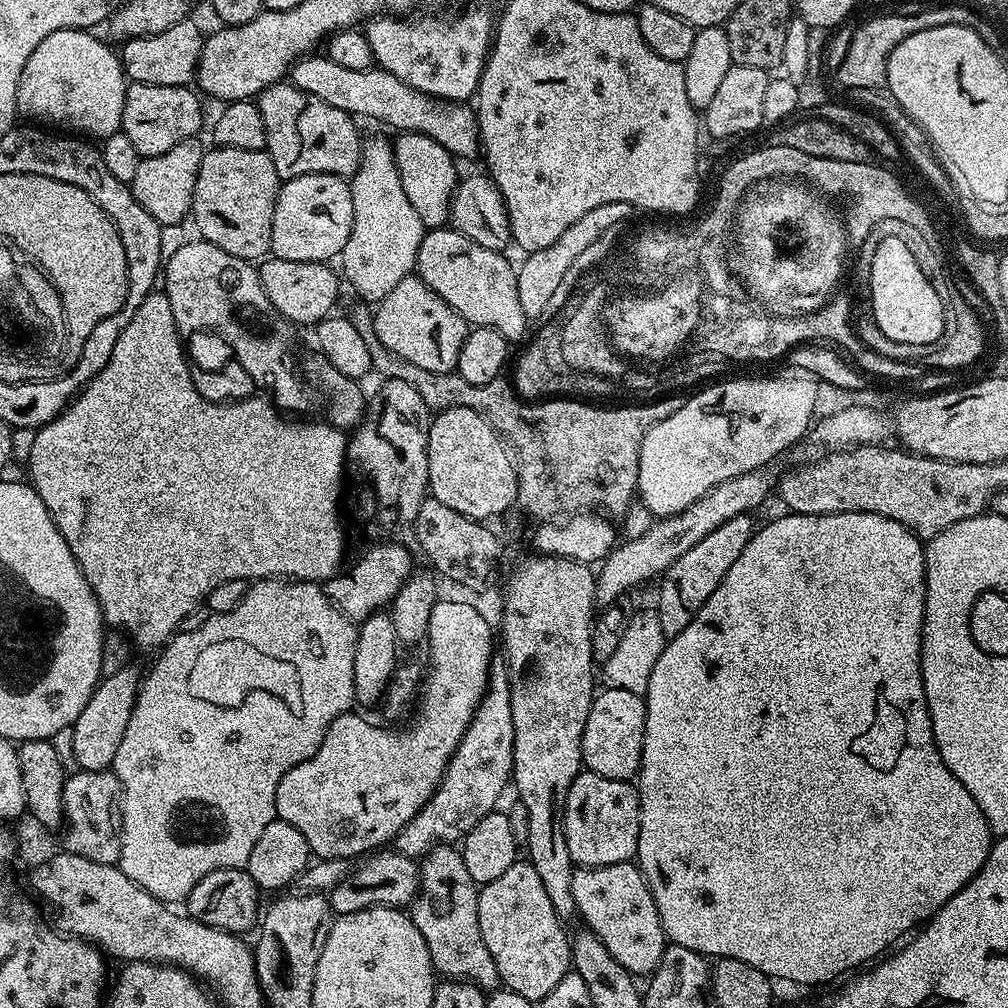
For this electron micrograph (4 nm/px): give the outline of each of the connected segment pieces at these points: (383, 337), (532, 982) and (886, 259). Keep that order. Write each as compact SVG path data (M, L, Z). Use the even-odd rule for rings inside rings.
M413 274L402 278L390 294L386 294L375 305L372 325L376 337L394 354L422 366L422 370L451 372L458 362L462 342L467 338L470 325L463 320L445 300L441 298L419 276Z
M517 859L515 864L502 873L494 882L483 885L479 889L478 926L482 930L482 942L486 942L486 950L490 950L490 958L494 958L494 966L498 966L500 984L507 991L522 994L522 998L539 1002L562 982L562 978L570 971L572 963L572 946L569 933L564 933L565 925L554 914L554 906L550 906L550 898L542 887L542 878L538 878L538 870L527 859Z
M884 236L877 242L866 283L872 291L871 314L878 330L882 330L888 340L925 346L935 345L945 335L945 301L934 290L929 273L922 270L917 253L912 253L911 246L902 237Z

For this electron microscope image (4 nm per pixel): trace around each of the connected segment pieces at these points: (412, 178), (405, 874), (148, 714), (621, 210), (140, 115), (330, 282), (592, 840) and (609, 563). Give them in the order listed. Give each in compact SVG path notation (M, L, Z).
M402 132L395 138L397 140L392 144L392 153L396 155L398 178L402 178L402 190L406 190L410 206L414 206L418 218L422 218L425 229L445 227L450 220L452 196L456 193L458 183L457 161L451 152L434 142L434 138L426 138L426 134Z
M376 850L357 864L360 865L357 868L355 865L347 876L341 878L338 886L327 893L328 903L332 905L336 916L345 916L354 910L366 908L403 909L411 905L420 892L420 869L411 856L403 856L395 850Z
M269 578L267 580L258 580L251 585L252 588L240 601L237 602L236 608L232 608L229 612L220 612L217 616L212 616L209 620L204 620L200 624L200 628L192 628L189 632L185 630L177 631L176 635L164 645L160 656L152 664L152 669L146 672L143 677L140 692L136 695L136 705L130 714L130 722L126 726L126 734L122 734L122 743L118 745L118 754L114 754L114 762L111 771L115 772L118 782L124 791L124 801L120 803L122 810L122 830L120 831L120 858L118 867L124 871L126 878L130 878L138 887L144 888L154 898L165 902L176 902L172 900L187 901L190 890L194 890L194 886L198 886L198 882L202 878L206 878L206 874L210 874L214 870L222 870L223 868L244 868L250 858L250 850L254 850L254 842L258 842L258 838L262 835L262 830L266 830L266 826L270 826L270 822L277 819L276 815L276 795L278 794L278 782L282 782L282 778L294 766L298 766L302 762L306 762L306 758L310 758L318 750L318 746L322 746L322 738L326 734L326 730L332 727L332 722L342 715L343 712L349 711L353 707L356 699L356 690L354 686L354 648L357 633L357 625L353 621L343 616L334 605L330 602L328 595L324 593L323 587L319 583L310 580L291 580L288 578Z
M606 202L606 206L598 206L582 214L582 218L571 224L557 240L550 242L550 246L542 246L542 250L534 250L523 257L525 260L516 268L516 281L518 298L522 301L522 310L528 321L536 322L541 319L542 310L557 290L558 282L565 277L566 270L577 261L578 254L584 253L606 230L615 229L616 224L622 223L633 212L632 205L626 202Z
M135 82L125 87L120 127L126 138L134 142L134 150L138 150L142 158L154 154L166 154L170 146L178 146L178 142L201 135L199 132L204 124L204 112L200 109L201 97L195 91L192 93L192 90L188 86L179 88Z
M264 258L259 261L258 271L262 290L266 290L266 298L270 298L274 310L278 310L280 316L292 321L296 326L301 326L300 324L315 326L335 309L332 307L340 296L340 284L342 288L342 280L337 269L328 267L332 266L318 260L298 262Z
M581 770L564 803L564 833L573 865L597 868L623 864L636 855L640 833L640 794L635 783Z
M775 467L749 468L728 474L721 484L716 484L705 496L700 496L689 508L681 507L672 516L657 519L646 534L642 534L633 540L625 539L617 543L609 556L599 565L596 577L596 603L600 606L612 606L623 592L631 590L635 584L642 580L659 577L690 546L698 546L706 534L718 530L722 522L730 522L730 518L755 513L755 508L767 498L773 495L778 484L778 472Z

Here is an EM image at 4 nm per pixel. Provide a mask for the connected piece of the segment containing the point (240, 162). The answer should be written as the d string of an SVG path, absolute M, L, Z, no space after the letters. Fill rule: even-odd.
M213 147L205 151L202 166L198 166L198 182L194 182L194 198L190 220L196 223L199 239L209 240L214 246L249 262L259 261L272 251L272 227L274 206L282 181L267 151L238 150L237 148Z

